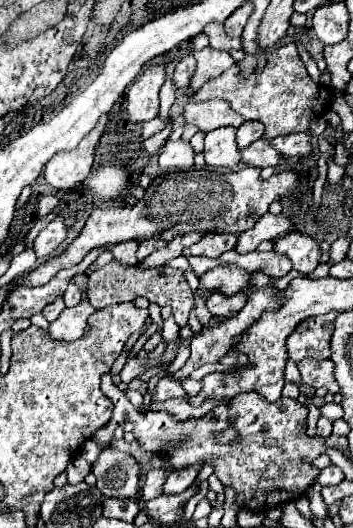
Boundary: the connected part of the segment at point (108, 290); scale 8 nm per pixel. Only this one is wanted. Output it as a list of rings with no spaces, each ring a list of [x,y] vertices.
[[[112,260],[110,264],[106,264],[104,268],[94,270],[88,276],[88,298],[92,302],[92,306],[96,306],[96,310],[106,308],[110,304],[122,304],[122,302],[132,302],[138,296],[144,296],[150,302],[156,302],[158,306],[172,306],[172,314],[176,318],[176,322],[180,326],[186,326],[188,322],[188,312],[194,306],[194,294],[188,286],[188,280],[184,276],[182,270],[170,268],[170,266],[160,266],[158,270],[138,270],[136,266],[124,266],[116,260]]]

